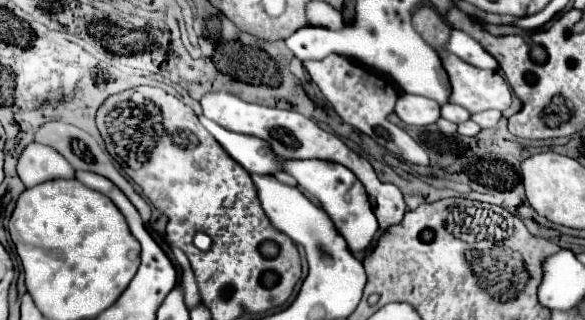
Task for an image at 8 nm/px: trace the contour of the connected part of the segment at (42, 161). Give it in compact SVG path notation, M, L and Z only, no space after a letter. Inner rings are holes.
M30 143L18 159L18 175L26 187L52 179L74 179L74 167L52 147Z

